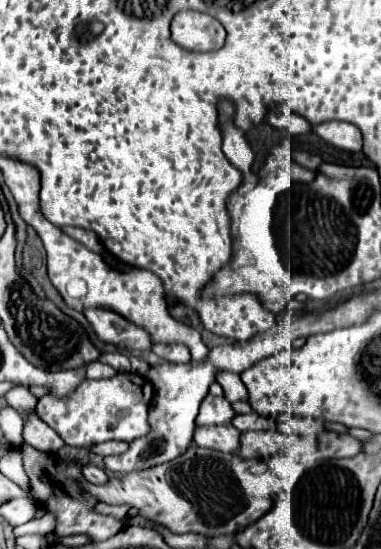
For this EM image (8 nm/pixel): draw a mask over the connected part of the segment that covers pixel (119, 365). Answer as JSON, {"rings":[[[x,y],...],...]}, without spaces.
{"rings":[[[103,353],[97,361],[107,363],[107,365],[111,365],[111,367],[115,367],[117,371],[129,371],[129,369],[131,369],[131,361],[129,361],[129,357],[123,355],[123,353]]]}

